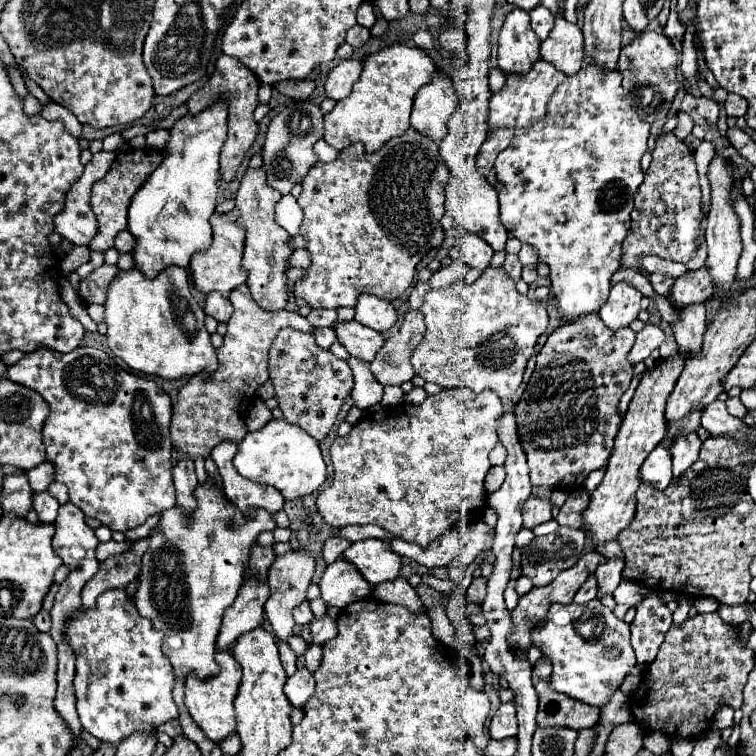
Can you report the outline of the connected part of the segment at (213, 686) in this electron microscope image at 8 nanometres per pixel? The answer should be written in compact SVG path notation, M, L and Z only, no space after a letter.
M217 652L217 664L221 666L221 672L213 680L197 680L195 676L187 678L185 708L189 710L193 722L205 732L205 736L215 744L221 744L229 734L235 732L235 726L237 726L233 702L235 702L235 696L241 684L241 668L233 660L231 652Z

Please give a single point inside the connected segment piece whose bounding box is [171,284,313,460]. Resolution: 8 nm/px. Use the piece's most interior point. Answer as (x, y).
(208, 412)

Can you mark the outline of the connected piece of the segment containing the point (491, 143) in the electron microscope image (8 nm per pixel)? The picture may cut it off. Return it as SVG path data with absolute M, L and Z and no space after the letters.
M497 128L487 136L487 140L481 146L481 152L477 154L477 164L483 174L491 170L497 154L509 146L511 138L513 138L513 128Z

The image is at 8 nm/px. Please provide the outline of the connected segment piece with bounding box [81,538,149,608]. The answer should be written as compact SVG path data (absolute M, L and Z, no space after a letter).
M149 538L135 540L131 548L123 554L109 556L99 564L97 576L85 584L81 598L83 598L83 608L93 608L97 596L109 588L125 588L131 580L139 576L141 570L141 556L145 554L149 544Z

